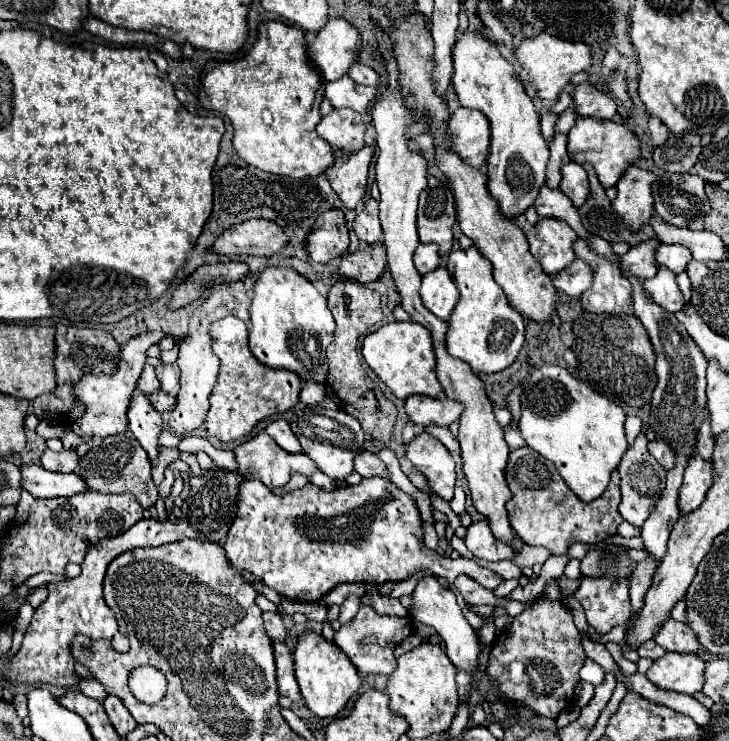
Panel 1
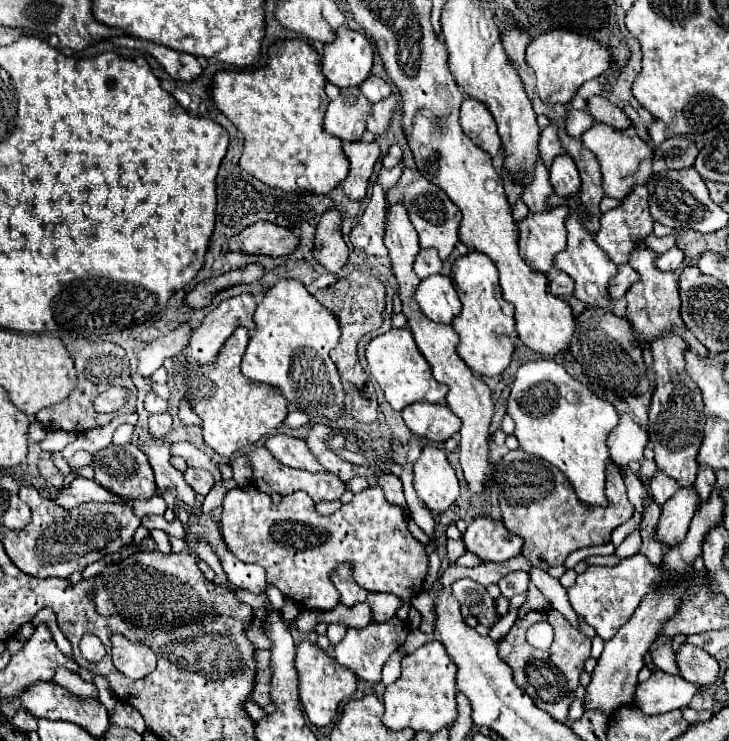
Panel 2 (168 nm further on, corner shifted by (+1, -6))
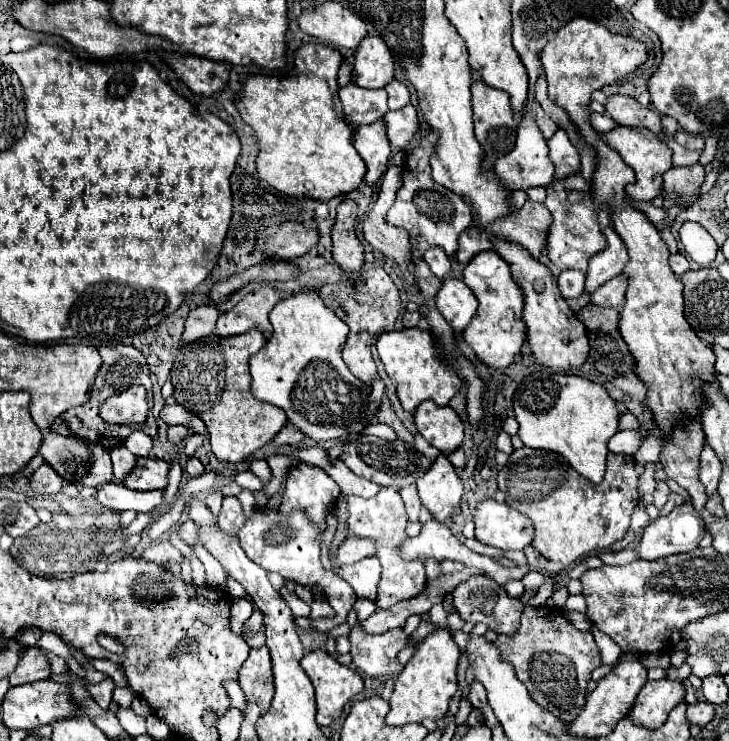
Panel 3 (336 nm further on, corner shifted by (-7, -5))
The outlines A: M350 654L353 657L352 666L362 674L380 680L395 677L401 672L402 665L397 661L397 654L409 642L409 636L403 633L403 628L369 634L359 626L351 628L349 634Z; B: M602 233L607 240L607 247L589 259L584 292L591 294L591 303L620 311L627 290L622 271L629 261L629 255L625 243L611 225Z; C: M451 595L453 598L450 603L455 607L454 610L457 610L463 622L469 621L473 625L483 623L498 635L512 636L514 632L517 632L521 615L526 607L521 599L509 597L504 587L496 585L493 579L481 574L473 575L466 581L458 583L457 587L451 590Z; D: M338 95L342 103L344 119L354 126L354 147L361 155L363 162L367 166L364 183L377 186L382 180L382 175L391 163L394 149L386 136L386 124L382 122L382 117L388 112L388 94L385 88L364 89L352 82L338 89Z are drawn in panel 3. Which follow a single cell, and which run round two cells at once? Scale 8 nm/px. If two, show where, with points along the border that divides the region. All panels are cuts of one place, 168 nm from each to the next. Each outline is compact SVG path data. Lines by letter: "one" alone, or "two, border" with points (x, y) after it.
A: one
B: two, border (621, 275), (610, 278), (591, 294)
C: one
D: two, border (381, 120), (374, 120), (371, 123), (361, 124), (354, 128)

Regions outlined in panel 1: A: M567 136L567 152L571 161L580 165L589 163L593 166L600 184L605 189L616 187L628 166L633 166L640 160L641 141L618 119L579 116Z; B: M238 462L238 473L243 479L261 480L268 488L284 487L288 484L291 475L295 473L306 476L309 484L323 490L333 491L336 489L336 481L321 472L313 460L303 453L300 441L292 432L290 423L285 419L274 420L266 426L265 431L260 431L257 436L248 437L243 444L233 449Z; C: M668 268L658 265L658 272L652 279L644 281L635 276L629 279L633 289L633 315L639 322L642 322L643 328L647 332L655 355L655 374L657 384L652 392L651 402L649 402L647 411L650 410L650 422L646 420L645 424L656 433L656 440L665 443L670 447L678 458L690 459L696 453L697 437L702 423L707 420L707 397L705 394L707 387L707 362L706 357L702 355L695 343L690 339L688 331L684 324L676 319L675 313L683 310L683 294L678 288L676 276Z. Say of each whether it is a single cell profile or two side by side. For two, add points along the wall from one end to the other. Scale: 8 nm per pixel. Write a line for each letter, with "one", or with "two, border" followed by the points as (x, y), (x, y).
A: one
B: two, border (264, 431), (286, 451), (302, 453)
C: two, border (642, 281), (641, 287), (646, 295), (664, 310), (674, 313)

